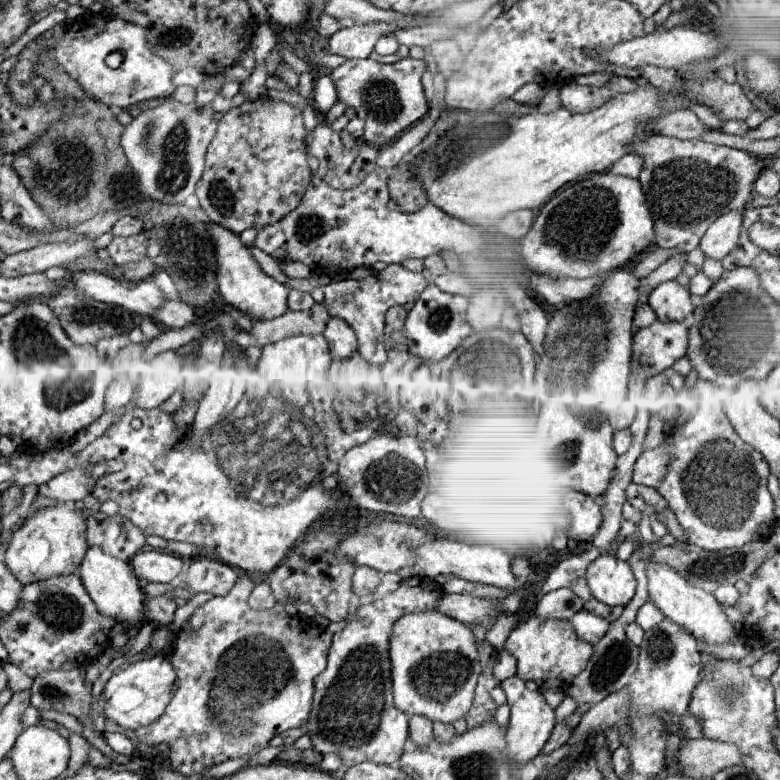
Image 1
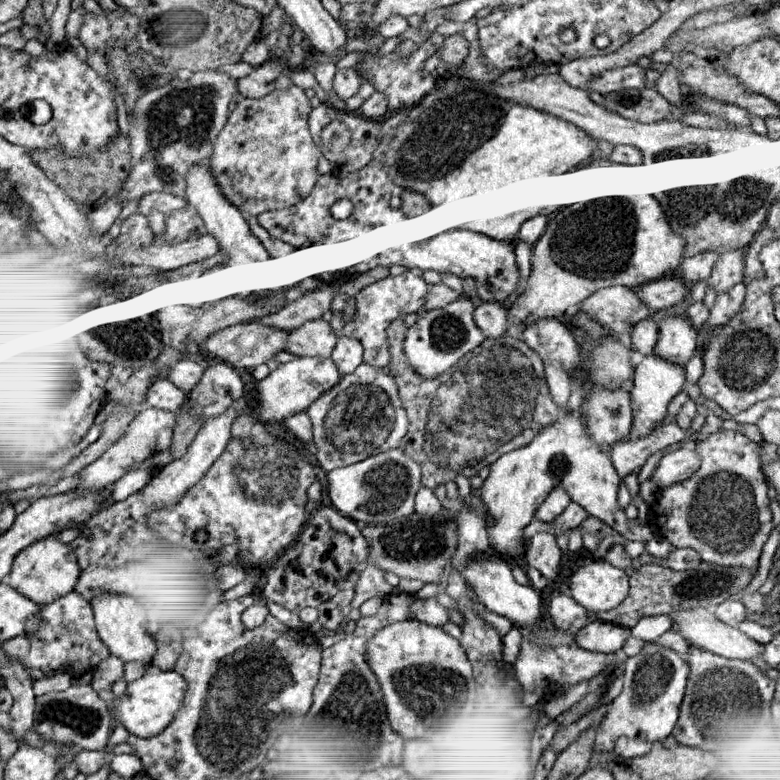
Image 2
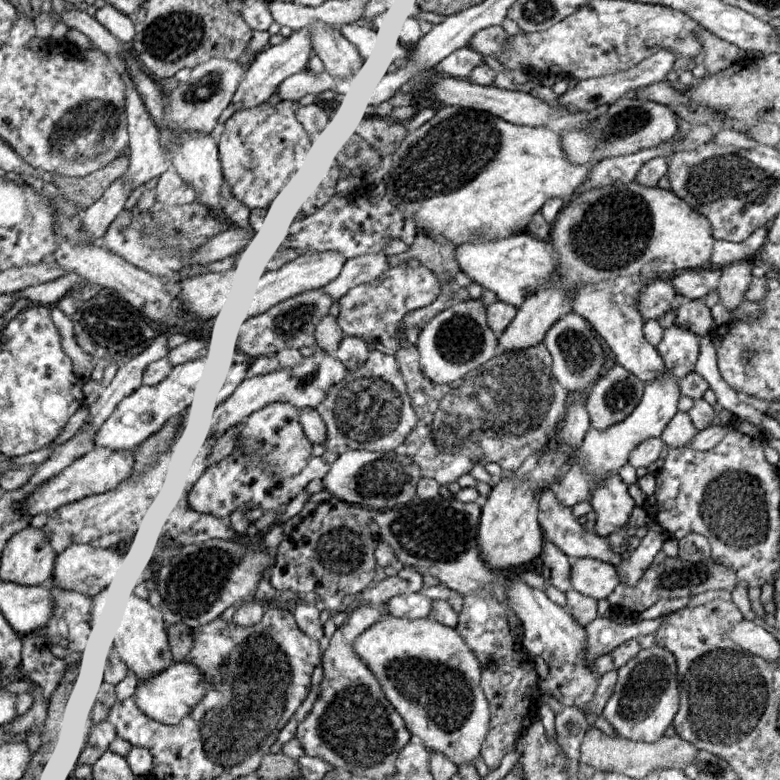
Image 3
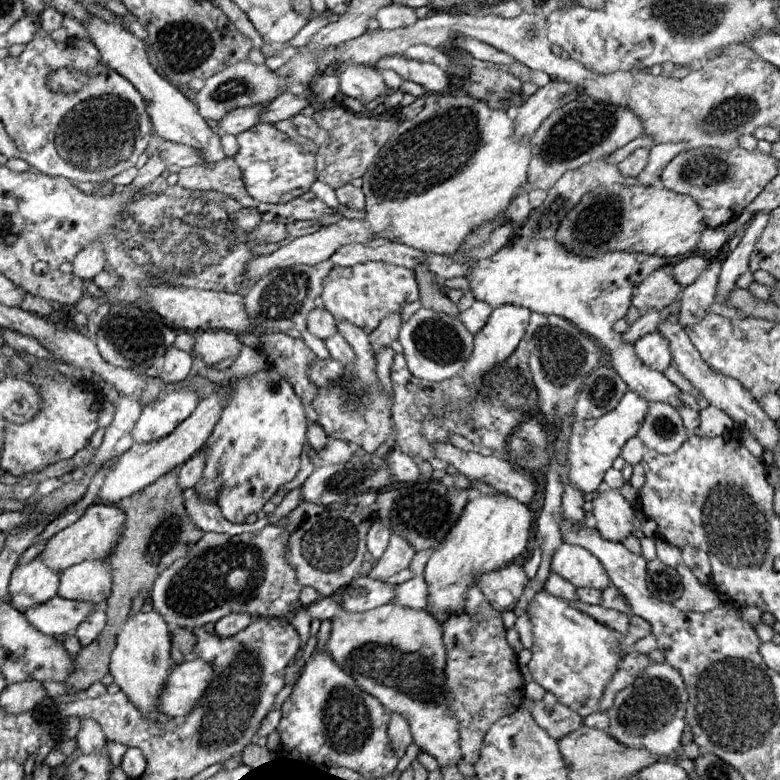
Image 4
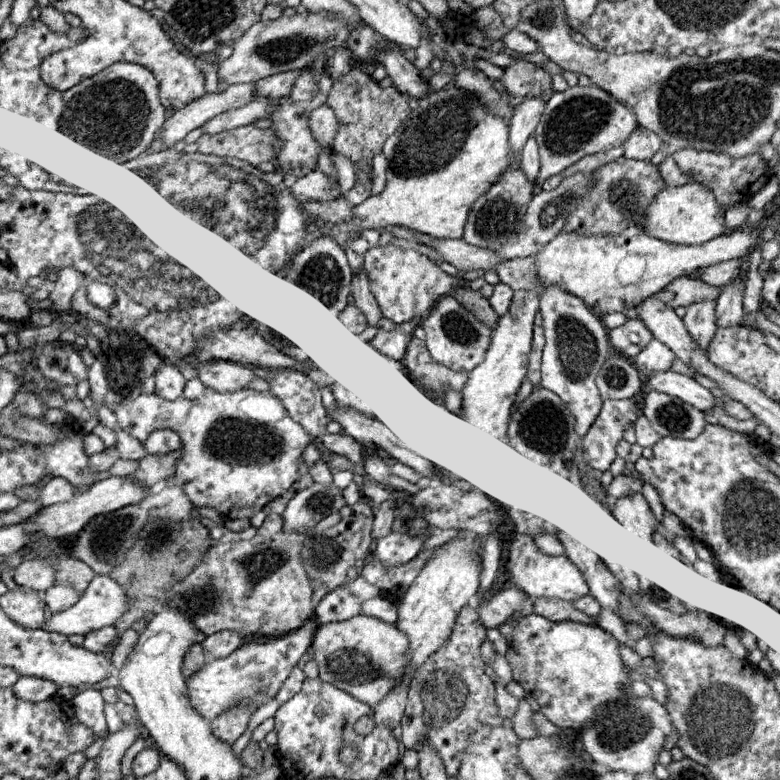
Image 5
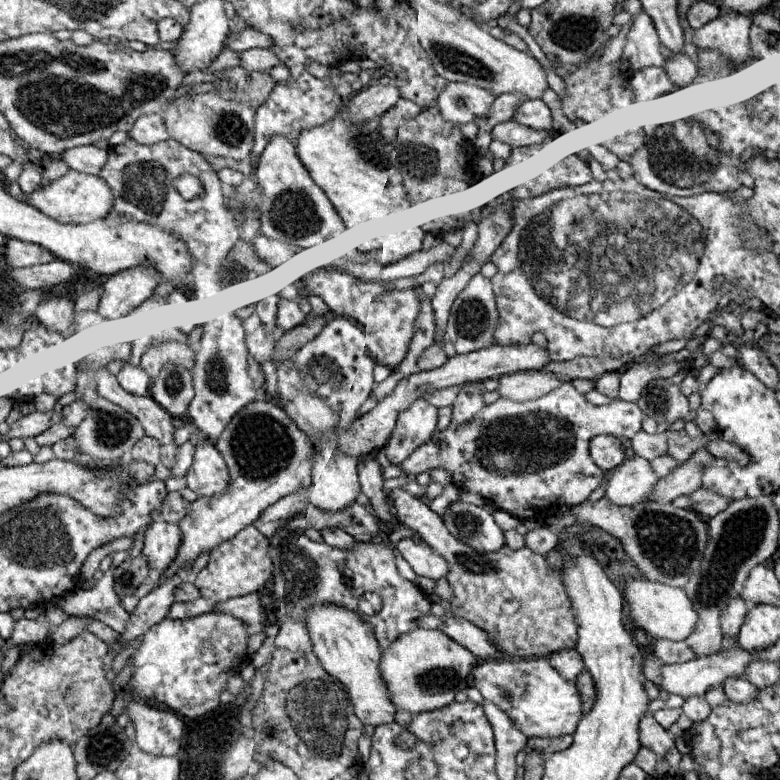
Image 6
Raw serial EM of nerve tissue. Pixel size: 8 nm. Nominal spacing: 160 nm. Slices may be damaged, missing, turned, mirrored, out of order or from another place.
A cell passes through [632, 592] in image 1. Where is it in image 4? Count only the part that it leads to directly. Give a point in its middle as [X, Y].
[582, 568]

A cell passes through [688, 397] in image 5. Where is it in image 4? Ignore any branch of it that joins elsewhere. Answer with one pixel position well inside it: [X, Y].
[595, 294]

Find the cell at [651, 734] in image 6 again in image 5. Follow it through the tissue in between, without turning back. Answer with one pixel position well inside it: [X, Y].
[109, 765]

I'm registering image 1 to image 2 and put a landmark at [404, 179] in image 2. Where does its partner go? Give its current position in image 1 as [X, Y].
[400, 190]

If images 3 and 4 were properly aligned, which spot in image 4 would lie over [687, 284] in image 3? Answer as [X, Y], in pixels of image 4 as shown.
[661, 273]

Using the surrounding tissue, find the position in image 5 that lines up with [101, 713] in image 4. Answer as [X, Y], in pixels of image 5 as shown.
[110, 716]

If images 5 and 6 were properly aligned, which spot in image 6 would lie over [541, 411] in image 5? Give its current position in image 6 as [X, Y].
[262, 435]

